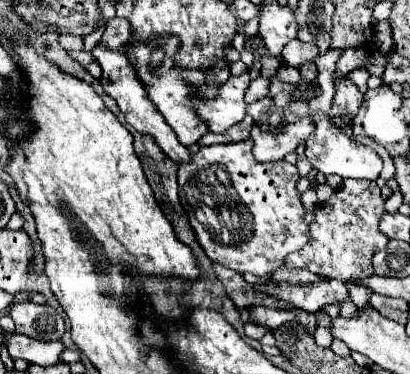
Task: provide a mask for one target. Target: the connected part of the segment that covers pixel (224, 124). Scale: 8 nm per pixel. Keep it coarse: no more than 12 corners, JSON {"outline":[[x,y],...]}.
{"outline":[[250,75],[230,77],[218,97],[202,99],[196,115],[224,133],[246,115]]}

